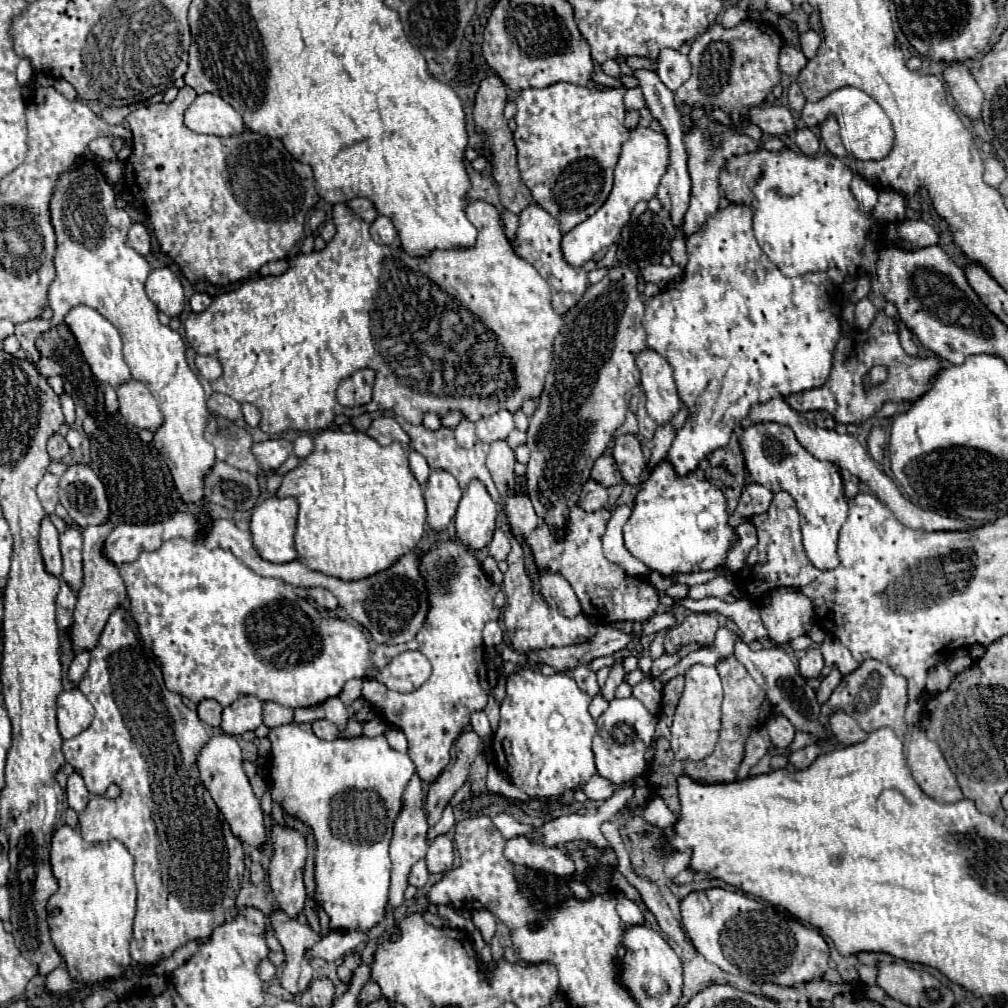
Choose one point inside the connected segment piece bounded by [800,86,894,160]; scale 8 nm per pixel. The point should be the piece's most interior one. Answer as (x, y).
(867, 133)

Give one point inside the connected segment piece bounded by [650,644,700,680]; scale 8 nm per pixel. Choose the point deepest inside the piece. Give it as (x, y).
(664, 662)

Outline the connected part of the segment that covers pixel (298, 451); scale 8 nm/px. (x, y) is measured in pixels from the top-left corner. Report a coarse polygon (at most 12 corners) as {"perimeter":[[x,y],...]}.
{"perimeter":[[308,434],[294,440],[294,454],[304,458],[314,448]]}

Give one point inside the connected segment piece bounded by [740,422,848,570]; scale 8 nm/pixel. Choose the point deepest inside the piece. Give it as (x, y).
(774, 458)

